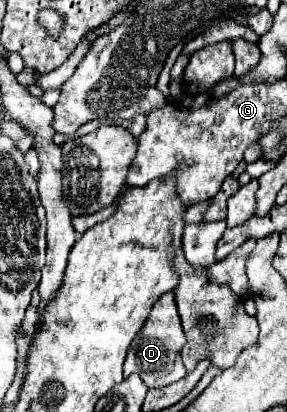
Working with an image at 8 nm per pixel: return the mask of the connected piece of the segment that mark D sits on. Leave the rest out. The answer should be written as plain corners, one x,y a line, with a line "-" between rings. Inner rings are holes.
175,290
163,294
151,308
151,314
139,334
133,338
125,366
123,366
123,376
127,378
129,374
139,374
141,380
147,384
147,388
163,388
167,384
173,384
181,380
187,372
181,362
181,348
185,344
185,334
181,328
181,318
175,306

